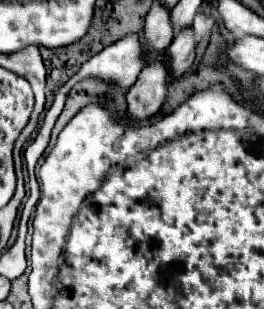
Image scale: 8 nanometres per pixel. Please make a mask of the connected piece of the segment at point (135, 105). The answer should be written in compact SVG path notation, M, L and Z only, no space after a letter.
M164 61L148 63L138 75L138 81L128 89L128 113L138 121L158 113L168 93L168 85L168 65Z

